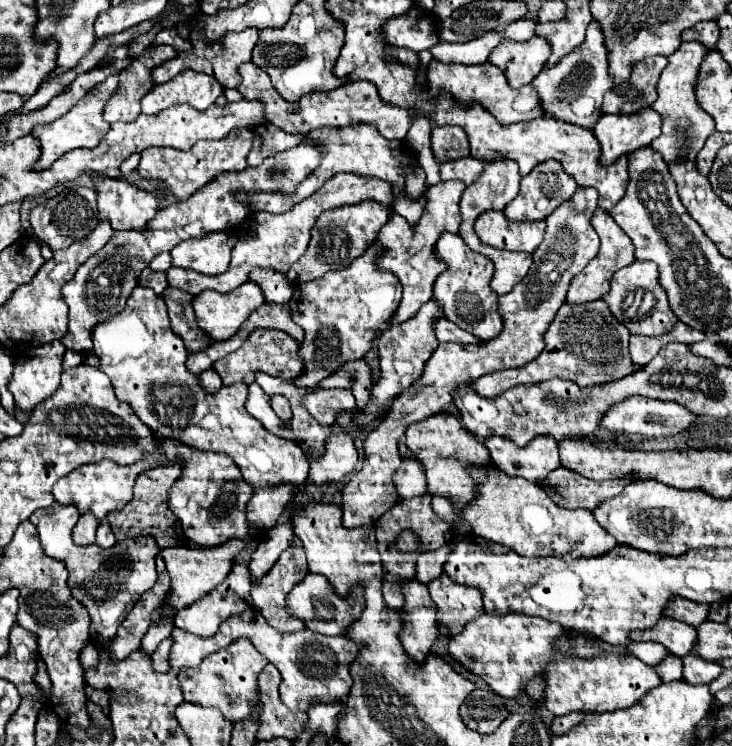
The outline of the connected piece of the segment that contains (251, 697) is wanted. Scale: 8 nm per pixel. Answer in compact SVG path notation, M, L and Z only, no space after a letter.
M248 638L236 640L230 646L208 654L196 668L180 670L178 682L182 686L182 694L186 702L198 704L198 706L214 706L218 708L230 722L238 722L242 718L248 718L250 714L258 714L258 674L266 666L266 658L252 646Z

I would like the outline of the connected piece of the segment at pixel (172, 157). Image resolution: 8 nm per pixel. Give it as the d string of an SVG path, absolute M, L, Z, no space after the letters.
M240 128L240 130L232 130L226 138L222 140L202 140L196 146L192 146L190 150L174 150L174 148L146 148L142 152L142 160L140 160L140 174L142 178L152 178L158 180L160 186L170 188L170 192L178 198L178 200L186 200L190 198L196 190L200 190L202 186L206 186L210 180L214 180L218 174L222 172L240 172L244 170L246 164L246 156L252 148L252 138L254 132Z

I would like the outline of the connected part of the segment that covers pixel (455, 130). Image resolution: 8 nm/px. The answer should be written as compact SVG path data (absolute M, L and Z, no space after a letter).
M442 126L432 130L432 152L438 162L458 160L470 156L466 134L458 126Z

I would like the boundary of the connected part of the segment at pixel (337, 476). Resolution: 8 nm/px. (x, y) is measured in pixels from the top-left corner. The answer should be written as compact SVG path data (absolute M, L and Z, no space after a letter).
M330 434L326 450L322 456L308 456L310 462L310 480L318 486L322 482L344 480L354 472L358 464L358 452L348 434Z

